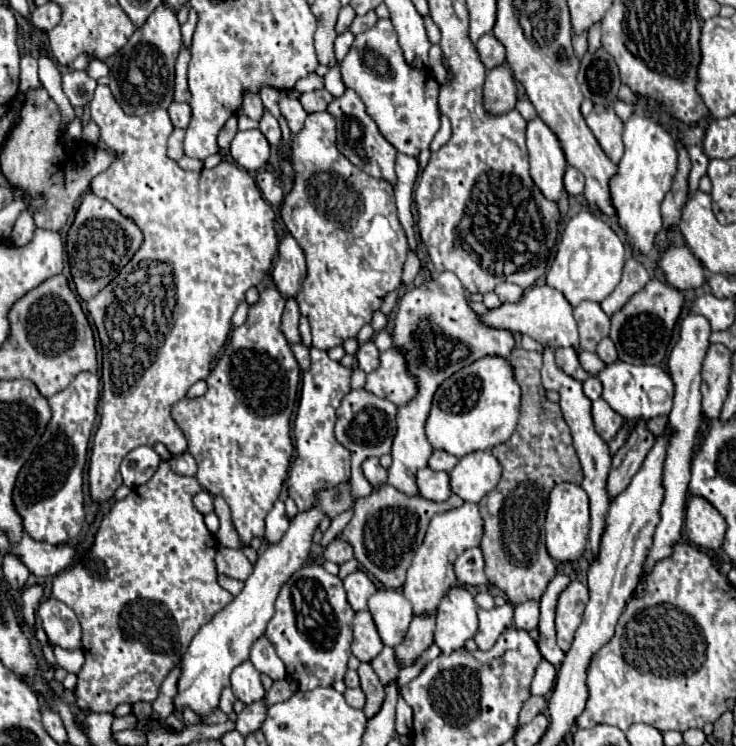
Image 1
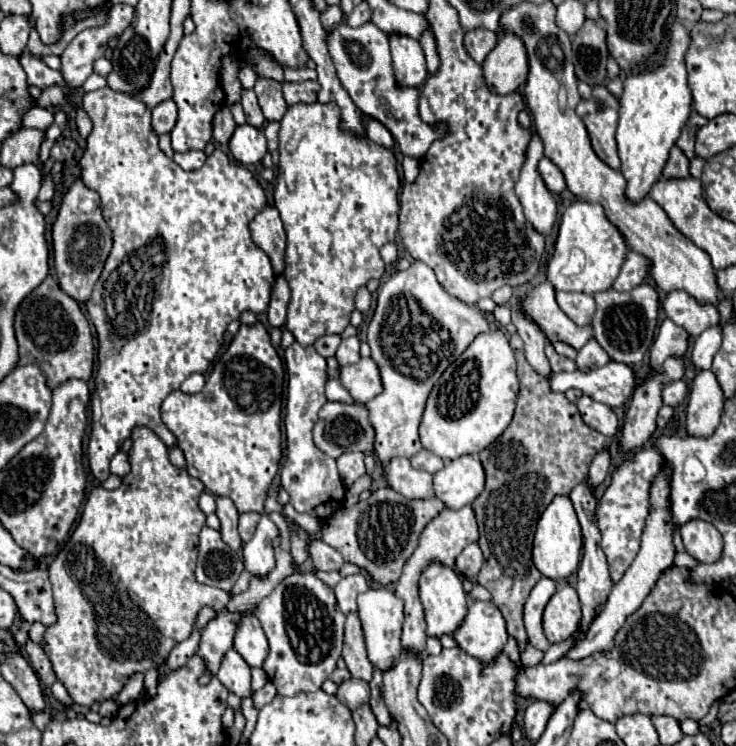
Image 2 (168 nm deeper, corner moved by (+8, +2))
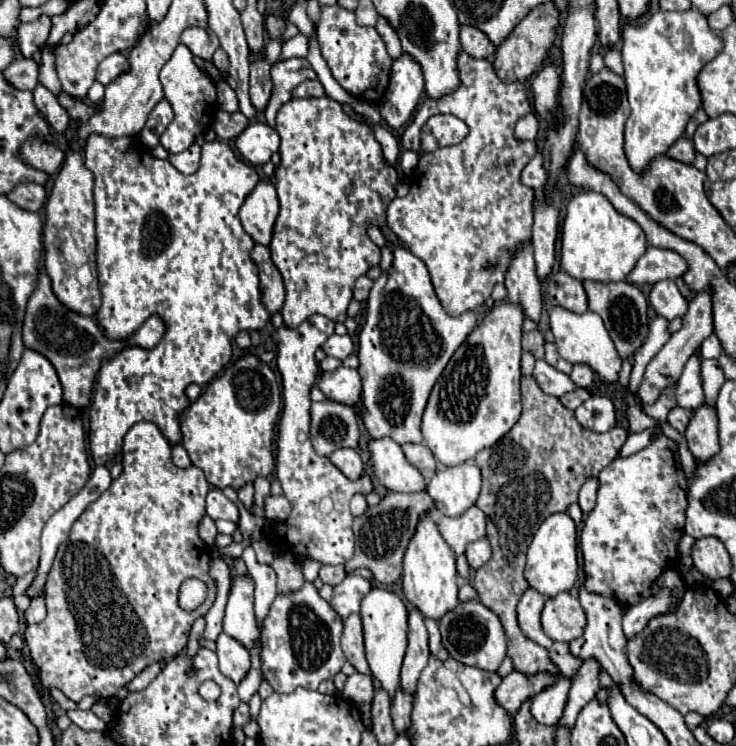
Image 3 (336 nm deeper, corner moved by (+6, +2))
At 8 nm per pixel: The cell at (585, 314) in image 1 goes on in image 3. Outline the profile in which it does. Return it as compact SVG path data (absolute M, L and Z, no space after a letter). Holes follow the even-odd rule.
M556 271L546 279L546 295L552 305L560 305L574 313L588 311L588 299L582 283L566 271Z

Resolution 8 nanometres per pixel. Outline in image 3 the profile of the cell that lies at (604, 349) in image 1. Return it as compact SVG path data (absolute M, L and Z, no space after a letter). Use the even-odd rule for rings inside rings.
M574 365L570 379L576 383L576 387L590 387L594 383L594 373L588 365Z

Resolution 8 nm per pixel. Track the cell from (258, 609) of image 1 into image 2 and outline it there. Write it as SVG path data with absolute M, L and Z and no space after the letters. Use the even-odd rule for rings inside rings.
M220 609L216 611L216 617L204 625L200 645L196 651L196 655L202 657L206 665L206 671L200 677L200 685L206 685L218 673L224 653L234 647L232 641L236 635L236 621L240 621L244 613L254 613L254 609L248 609L248 611Z

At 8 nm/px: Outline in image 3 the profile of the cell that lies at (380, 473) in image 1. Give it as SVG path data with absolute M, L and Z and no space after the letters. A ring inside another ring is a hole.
M336 449L328 459L352 481L356 481L364 473L362 457L354 449Z

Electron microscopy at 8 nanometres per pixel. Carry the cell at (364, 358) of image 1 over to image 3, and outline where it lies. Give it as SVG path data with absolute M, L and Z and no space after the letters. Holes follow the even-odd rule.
M330 335L328 341L322 345L326 355L338 357L338 359L346 359L350 353L354 353L354 343L350 339L350 335Z

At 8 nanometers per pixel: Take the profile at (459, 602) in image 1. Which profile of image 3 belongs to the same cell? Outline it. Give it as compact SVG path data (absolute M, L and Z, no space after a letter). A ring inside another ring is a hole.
M432 511L422 513L418 519L414 537L410 539L404 563L402 563L402 589L406 599L424 615L430 619L440 619L444 613L452 611L458 605L458 585L456 585L456 565L454 565L454 553L450 545L440 535L436 521L432 517Z

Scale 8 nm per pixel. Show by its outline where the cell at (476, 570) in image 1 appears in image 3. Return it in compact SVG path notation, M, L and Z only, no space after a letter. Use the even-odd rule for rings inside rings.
M484 537L484 539L478 539L478 541L470 543L470 545L466 547L466 557L468 557L468 563L470 563L472 569L482 567L482 565L492 557L492 549L490 549L488 539Z

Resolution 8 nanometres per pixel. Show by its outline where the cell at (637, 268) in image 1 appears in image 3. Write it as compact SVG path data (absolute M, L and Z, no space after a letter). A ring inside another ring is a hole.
M648 247L646 255L640 257L632 273L628 275L628 283L632 285L654 285L662 279L678 279L686 273L688 263L682 255L678 255L672 249L660 249L660 247Z

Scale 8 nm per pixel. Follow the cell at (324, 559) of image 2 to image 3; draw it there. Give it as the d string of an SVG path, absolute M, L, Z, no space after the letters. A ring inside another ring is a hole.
M324 565L320 567L318 577L322 579L322 583L328 583L334 587L346 577L346 571L344 571L344 565Z

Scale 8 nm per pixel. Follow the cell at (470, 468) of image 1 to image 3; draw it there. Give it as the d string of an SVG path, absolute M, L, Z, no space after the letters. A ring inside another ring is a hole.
M468 461L436 473L428 485L438 515L458 517L470 509L480 495L480 469Z

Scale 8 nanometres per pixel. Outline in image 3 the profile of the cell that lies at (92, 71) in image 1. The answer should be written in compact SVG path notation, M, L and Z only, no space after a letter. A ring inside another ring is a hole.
M114 53L110 57L106 57L100 65L98 65L98 75L96 79L106 87L110 85L110 81L116 81L126 69L130 69L128 59L122 53Z

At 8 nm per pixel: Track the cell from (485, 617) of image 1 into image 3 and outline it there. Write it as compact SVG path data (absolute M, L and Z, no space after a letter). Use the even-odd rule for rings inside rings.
M478 599L458 603L450 613L446 613L446 617L442 617L442 621L438 621L438 625L442 633L442 645L452 659L490 673L498 671L502 659L506 657L506 635L500 619Z

